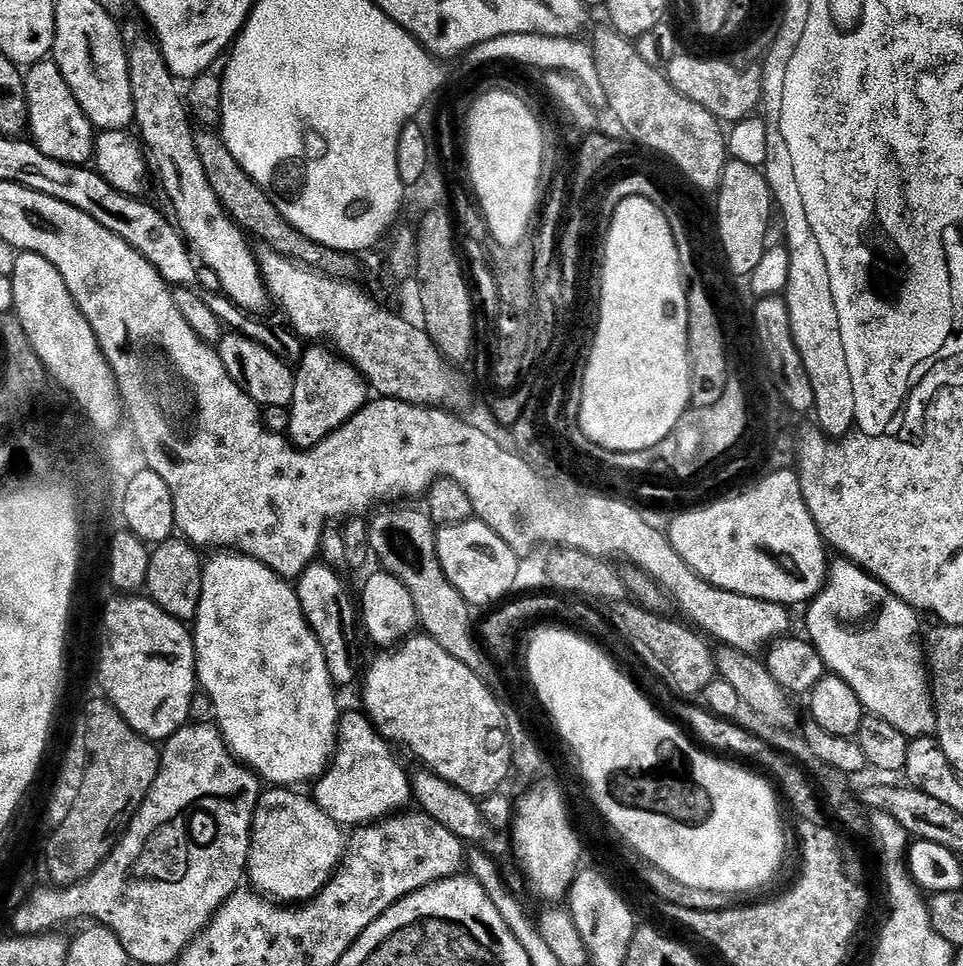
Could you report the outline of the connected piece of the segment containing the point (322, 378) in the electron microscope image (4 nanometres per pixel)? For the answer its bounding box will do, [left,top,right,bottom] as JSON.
[288,348,370,449]

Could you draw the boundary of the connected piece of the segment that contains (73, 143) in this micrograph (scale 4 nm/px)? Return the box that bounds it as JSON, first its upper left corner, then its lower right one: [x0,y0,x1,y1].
[26,60,95,165]

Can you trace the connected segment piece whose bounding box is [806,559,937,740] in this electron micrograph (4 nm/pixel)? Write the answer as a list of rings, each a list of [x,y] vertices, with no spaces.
[[[841,559],[833,563],[828,587],[807,607],[807,635],[823,657],[829,671],[855,690],[860,704],[871,714],[885,719],[908,739],[932,736],[936,731],[937,714],[931,693],[930,670],[920,634],[921,615],[902,602],[880,580],[867,571]]]

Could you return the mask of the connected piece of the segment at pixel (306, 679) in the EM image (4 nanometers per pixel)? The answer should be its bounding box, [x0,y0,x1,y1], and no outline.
[194,551,342,786]

